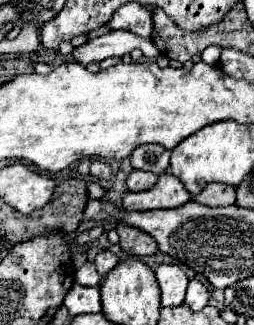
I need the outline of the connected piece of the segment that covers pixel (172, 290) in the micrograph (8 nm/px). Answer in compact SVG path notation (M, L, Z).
M160 265L156 267L156 279L162 291L162 307L176 307L184 303L188 277L178 265Z

